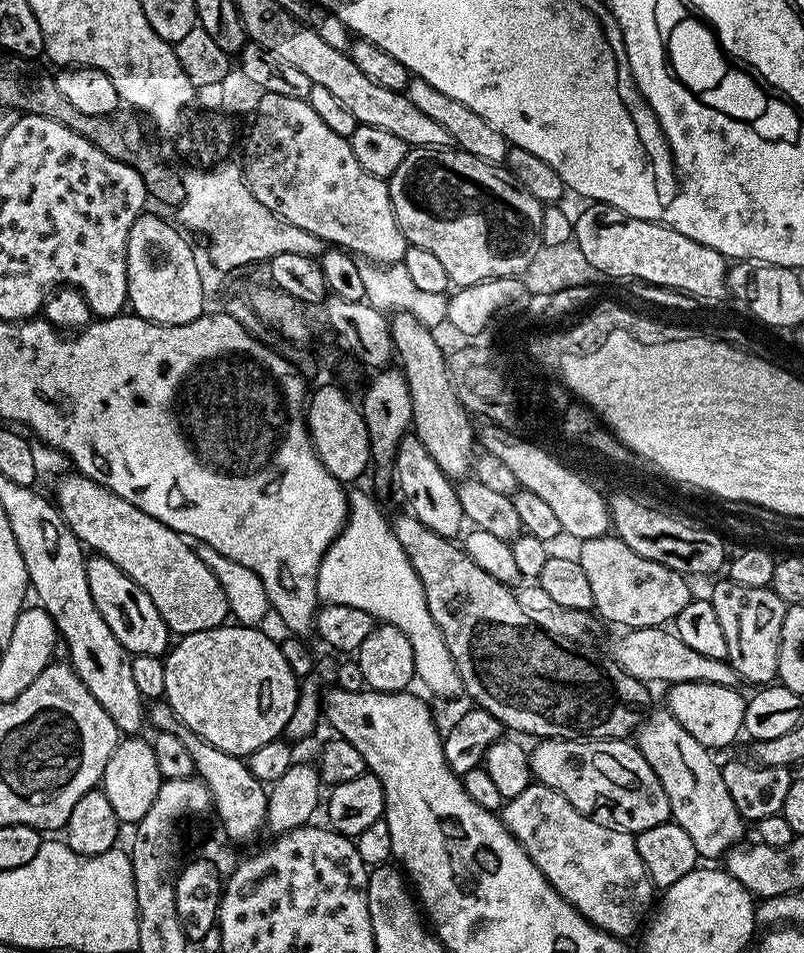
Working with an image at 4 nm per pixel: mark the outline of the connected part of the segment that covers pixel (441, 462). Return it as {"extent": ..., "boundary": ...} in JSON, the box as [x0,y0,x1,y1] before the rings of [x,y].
{"extent":[390,312,474,478],"boundary":[[[409,312],[395,313],[390,320],[390,332],[394,343],[395,355],[398,362],[400,358],[400,370],[407,378],[407,386],[411,394],[412,406],[412,430],[414,435],[422,442],[434,462],[438,464],[441,470],[450,478],[464,478],[469,475],[473,467],[474,451],[472,452],[472,440],[474,444],[474,428],[468,421],[470,416],[469,409],[465,408],[464,403],[460,401],[459,394],[456,393],[456,385],[452,383],[452,374],[448,370],[448,361],[446,352],[443,352],[437,340],[435,333],[424,325],[420,324],[414,315]]]}

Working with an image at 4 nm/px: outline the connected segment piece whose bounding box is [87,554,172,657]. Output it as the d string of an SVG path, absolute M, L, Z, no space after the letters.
M99 554L91 555L87 559L87 582L98 612L129 655L150 654L161 657L168 650L172 636L165 620L158 614L158 608L150 596L124 571L118 569L114 562Z

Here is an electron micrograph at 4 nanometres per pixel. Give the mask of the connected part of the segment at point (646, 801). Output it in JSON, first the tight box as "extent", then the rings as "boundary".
{"extent":[530,738,672,834],"boundary":[[[544,738],[530,752],[533,777],[539,783],[550,786],[562,794],[582,814],[591,816],[599,824],[608,824],[611,828],[621,828],[633,834],[642,830],[650,830],[650,826],[667,824],[672,820],[670,802],[666,798],[666,790],[662,790],[662,782],[658,782],[658,774],[646,762],[644,755],[631,739],[622,740],[562,740]]]}

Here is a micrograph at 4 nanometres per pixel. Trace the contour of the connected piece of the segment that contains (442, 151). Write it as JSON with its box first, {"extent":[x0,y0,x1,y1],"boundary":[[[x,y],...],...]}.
{"extent":[387,147,544,288],"boundary":[[[409,147],[406,158],[402,158],[402,166],[394,170],[392,176],[387,177],[388,193],[390,202],[394,210],[394,218],[402,230],[402,234],[408,239],[409,245],[413,248],[427,250],[429,254],[434,254],[439,258],[441,265],[446,269],[449,281],[453,285],[461,288],[474,286],[475,283],[484,283],[490,279],[500,279],[503,276],[519,277],[530,266],[530,261],[534,259],[534,254],[540,249],[542,243],[540,231],[542,230],[542,214],[544,208],[514,179],[508,172],[507,167],[482,162],[482,158],[474,158],[474,154],[466,154],[458,147],[450,148],[413,148]]]}

